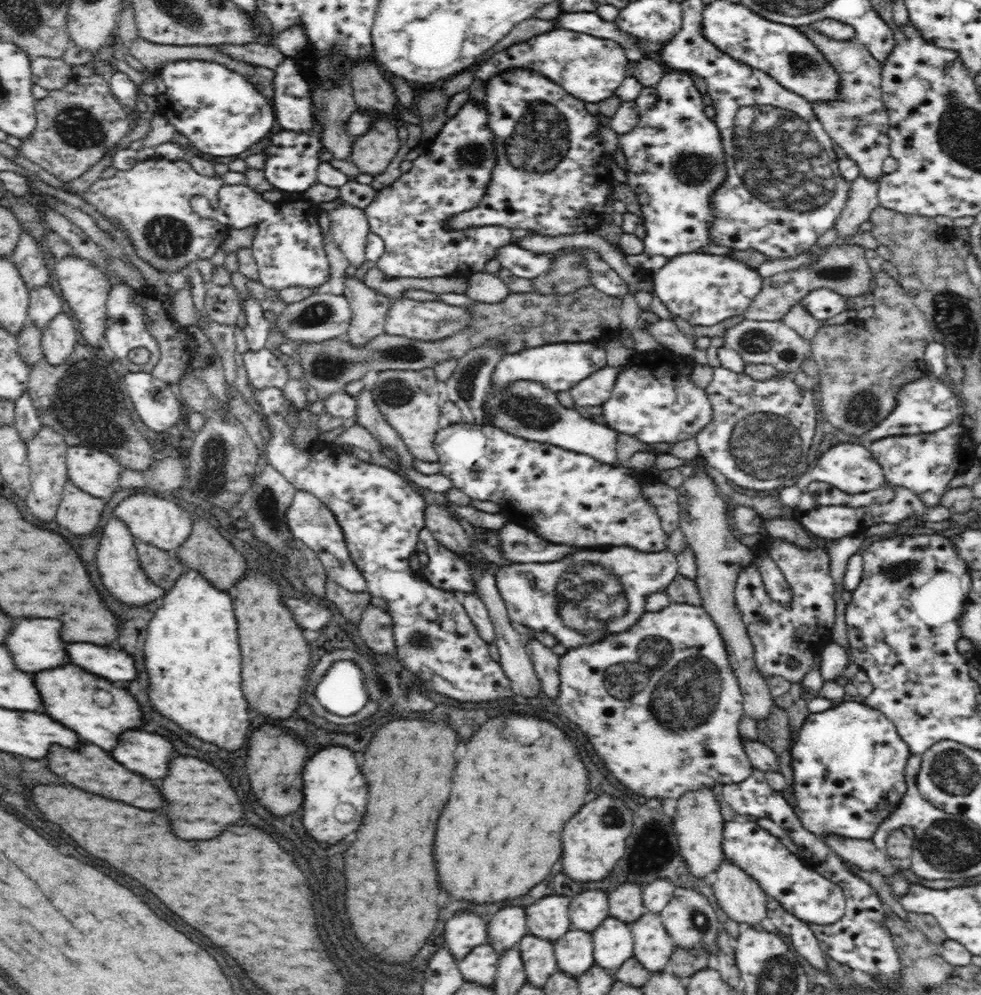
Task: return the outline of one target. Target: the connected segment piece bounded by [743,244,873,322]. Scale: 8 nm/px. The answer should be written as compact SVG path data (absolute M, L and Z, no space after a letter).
M842 244L836 248L828 248L822 256L812 262L810 266L802 266L796 270L788 270L770 277L763 277L763 287L752 300L751 306L743 312L743 316L748 320L762 321L782 321L787 310L809 292L817 288L828 288L838 291L845 297L858 296L869 291L872 273L865 258L865 250L860 246L849 246Z

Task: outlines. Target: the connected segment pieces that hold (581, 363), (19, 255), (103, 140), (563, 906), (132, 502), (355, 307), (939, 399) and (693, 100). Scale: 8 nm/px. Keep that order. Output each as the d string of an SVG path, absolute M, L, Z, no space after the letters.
M595 341L547 344L543 347L526 348L504 355L491 375L496 386L508 386L517 380L531 380L551 389L554 393L570 391L578 381L606 366L607 349Z
M22 231L14 254L10 258L16 269L20 271L28 290L48 284L50 270L46 267L44 246L40 235L34 238L30 233Z
M99 74L92 76L73 77L64 88L48 91L46 98L40 99L35 105L37 126L30 137L20 144L19 155L39 164L56 179L68 183L88 172L100 158L106 155L131 129L132 116L127 108L120 105L111 92L108 82Z
M546 896L525 907L528 934L544 940L558 940L571 928L568 896Z
M132 494L124 498L118 504L118 508L114 508L113 515L119 517L128 525L128 528L131 528L131 533L136 540L156 545L170 552L174 552L188 538L192 528L192 518L186 510L182 510L178 504L166 498L158 498L150 494Z
M344 276L343 295L350 303L352 322L343 337L353 345L363 345L380 333L384 333L388 310L394 299L376 292L364 281L352 276Z
M932 374L908 381L895 394L895 399L895 407L888 416L871 429L872 432L868 434L870 440L880 440L886 436L927 435L928 432L946 428L956 421L962 412L961 399L954 395L954 390Z
M688 72L666 73L655 85L643 87L636 104L640 109L639 124L631 132L620 136L622 152L626 156L628 167L625 169L628 185L636 193L642 207L642 220L646 226L644 254L646 256L664 256L665 259L698 253L704 246L712 246L710 224L714 222L710 196L723 186L727 180L729 151L723 145L723 138L714 121L704 114L702 95Z

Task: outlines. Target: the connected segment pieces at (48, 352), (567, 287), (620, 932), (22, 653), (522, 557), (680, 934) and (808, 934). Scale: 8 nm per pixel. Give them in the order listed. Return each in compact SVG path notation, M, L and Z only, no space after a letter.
M59 312L42 331L43 358L53 365L62 364L72 354L78 340L74 320Z
M562 254L552 262L552 270L532 278L532 286L536 292L546 295L561 295L576 291L576 288L590 285L589 270L585 267L582 257Z
M609 914L591 935L595 953L594 963L608 969L610 974L633 956L634 937L631 925L627 921Z
M18 620L16 632L12 632L12 640L8 640L8 648L12 648L12 656L16 656L16 664L24 668L24 672L40 672L40 670L52 670L68 664L66 654L66 642L60 636L62 622L60 620Z
M514 521L507 522L504 525L502 532L502 551L500 551L500 547L496 548L502 558L510 559L510 561L514 561L515 563L558 562L558 560L566 558L568 554L576 554L576 552L580 552L583 549L586 548L551 543L546 539L540 538L532 530L525 529Z
M678 886L674 889L672 900L659 912L659 915L662 917L664 929L674 939L676 946L689 949L700 945L706 951L710 951L710 954L713 954L717 947L717 934L722 930L722 925L716 915L716 910L714 910L708 898L702 895L700 891Z
M770 898L766 904L767 916L792 942L792 948L803 956L816 970L826 970L825 954L812 929L804 921L784 909L780 901Z

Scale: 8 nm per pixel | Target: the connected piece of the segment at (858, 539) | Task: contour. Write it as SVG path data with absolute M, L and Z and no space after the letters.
M843 536L839 539L825 539L825 548L827 548L830 557L830 570L832 578L836 585L843 586L843 578L846 572L848 559L858 552L864 536Z

